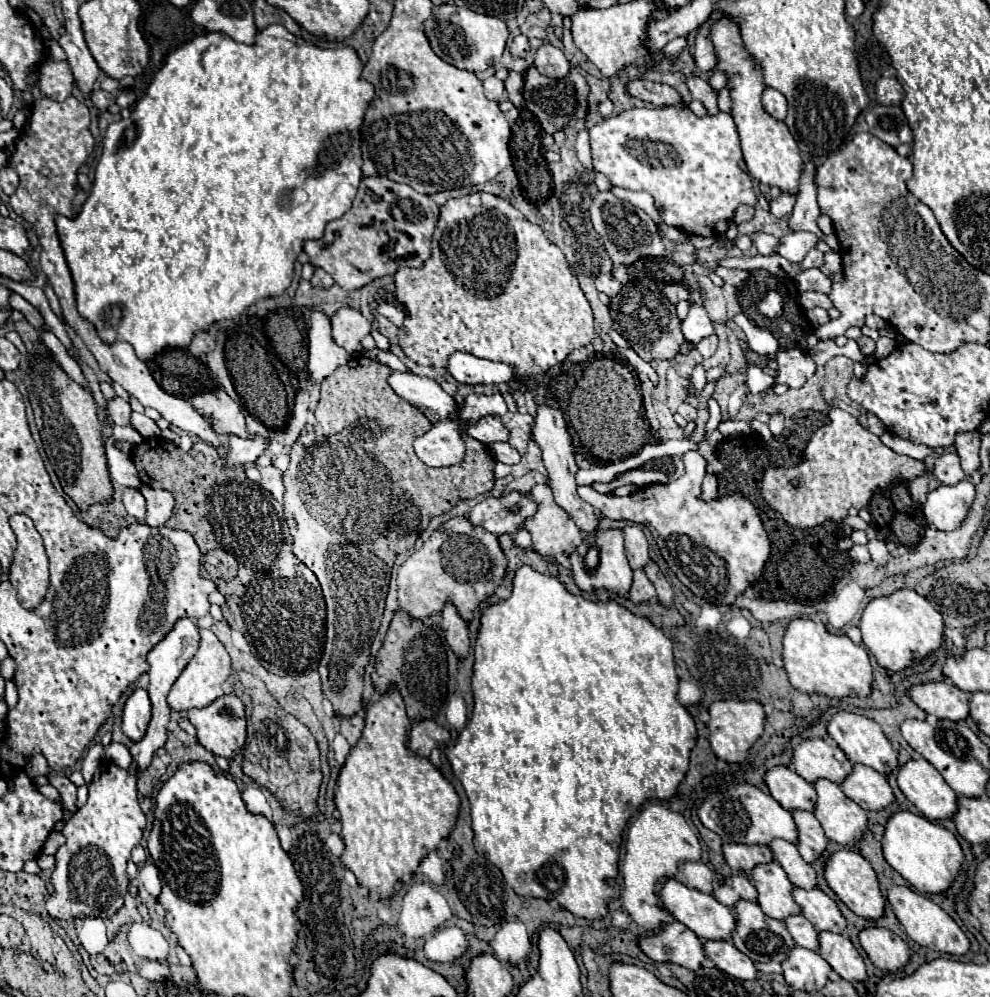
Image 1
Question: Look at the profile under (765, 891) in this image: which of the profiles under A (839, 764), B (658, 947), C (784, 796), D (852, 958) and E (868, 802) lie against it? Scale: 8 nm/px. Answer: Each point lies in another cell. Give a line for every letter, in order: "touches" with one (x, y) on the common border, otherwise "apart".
A: apart
B: apart
C: apart
D: apart
E: apart

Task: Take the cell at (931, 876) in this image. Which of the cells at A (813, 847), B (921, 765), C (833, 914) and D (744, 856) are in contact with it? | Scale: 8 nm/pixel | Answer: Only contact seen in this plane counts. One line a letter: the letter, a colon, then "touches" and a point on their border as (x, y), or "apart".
A: apart
B: touches (927, 818)
C: apart
D: apart

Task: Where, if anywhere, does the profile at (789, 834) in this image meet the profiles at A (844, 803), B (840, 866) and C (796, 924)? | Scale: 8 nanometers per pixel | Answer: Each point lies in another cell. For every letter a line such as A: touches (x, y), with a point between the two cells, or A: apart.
A: apart
B: apart
C: apart

